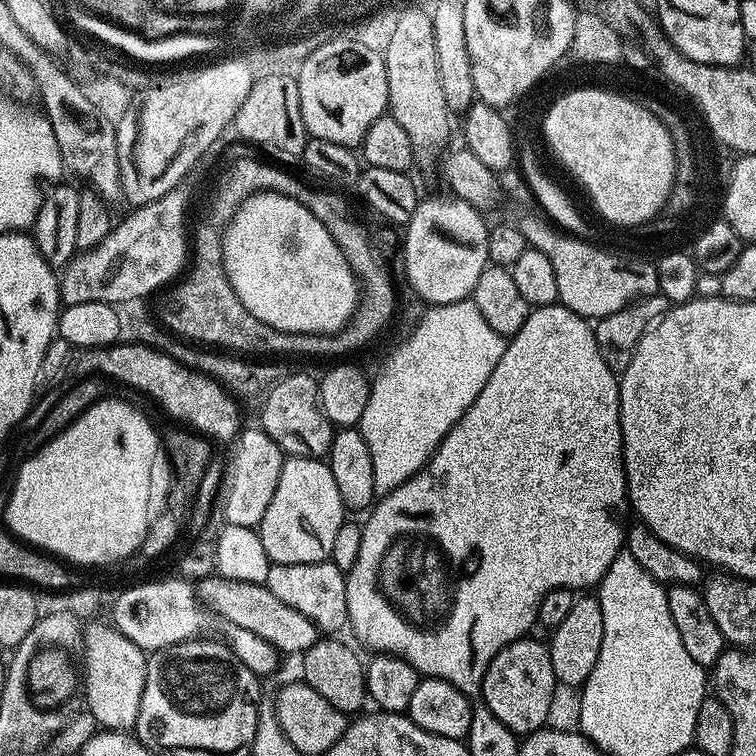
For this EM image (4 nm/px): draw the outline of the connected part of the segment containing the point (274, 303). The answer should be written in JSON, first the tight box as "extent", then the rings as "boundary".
{"extent":[223,192,362,336],"boundary":[[[256,192],[245,197],[240,207],[234,212],[232,221],[227,224],[223,244],[224,275],[227,276],[231,288],[242,302],[242,306],[246,306],[246,310],[250,310],[250,314],[254,314],[254,318],[258,318],[258,322],[266,322],[266,326],[274,326],[274,330],[286,330],[294,334],[310,334],[311,336],[335,336],[347,324],[353,323],[358,305],[362,300],[362,289],[356,276],[352,273],[352,267],[346,262],[338,242],[334,242],[334,238],[330,238],[330,230],[326,230],[326,226],[322,226],[322,222],[318,222],[318,218],[314,218],[314,214],[310,214],[310,210],[306,206],[302,206],[302,202],[296,202],[294,198],[272,192]]]}

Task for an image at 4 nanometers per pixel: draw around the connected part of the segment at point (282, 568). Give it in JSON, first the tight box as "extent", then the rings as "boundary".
{"extent":[266,559,349,634],"boundary":[[[331,559],[305,564],[272,564],[268,570],[266,587],[274,598],[298,610],[298,614],[306,614],[306,618],[310,618],[310,622],[314,622],[321,633],[340,634],[343,628],[345,631],[349,627],[346,576],[338,570],[338,566],[332,564]]]}

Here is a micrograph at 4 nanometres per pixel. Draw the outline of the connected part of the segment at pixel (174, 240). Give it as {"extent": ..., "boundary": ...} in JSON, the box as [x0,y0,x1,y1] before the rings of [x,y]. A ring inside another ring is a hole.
{"extent":[59,182,192,306],"boundary":[[[182,182],[177,188],[171,188],[162,198],[149,204],[131,209],[132,213],[124,221],[113,223],[110,234],[102,238],[97,248],[89,248],[76,254],[59,273],[60,298],[65,305],[78,302],[106,302],[115,306],[132,298],[148,298],[164,283],[175,281],[185,271],[190,260],[190,214],[192,188],[188,182]]]}

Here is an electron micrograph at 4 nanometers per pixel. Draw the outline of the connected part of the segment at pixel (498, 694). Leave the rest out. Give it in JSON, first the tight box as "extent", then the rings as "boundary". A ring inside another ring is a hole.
{"extent":[482,638,558,734],"boundary":[[[525,638],[507,644],[490,662],[484,675],[482,703],[488,707],[511,732],[531,734],[549,723],[552,699],[556,696],[558,681],[550,662],[548,644]]]}

